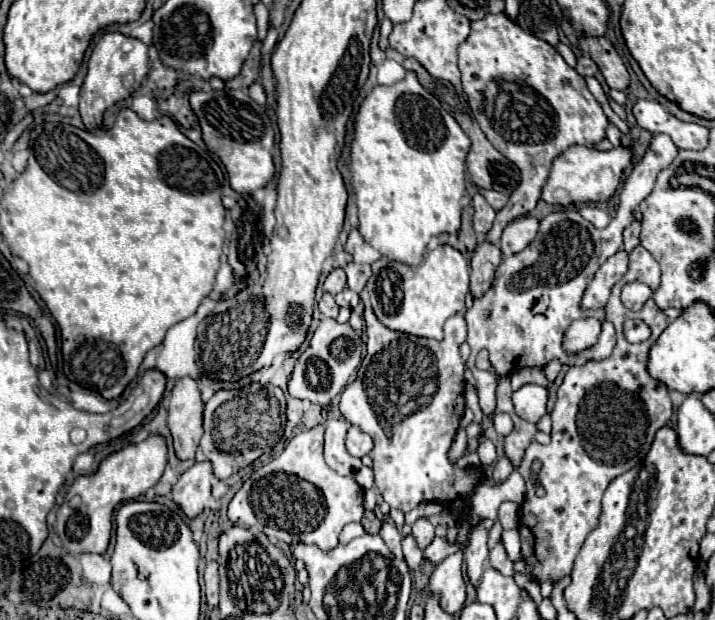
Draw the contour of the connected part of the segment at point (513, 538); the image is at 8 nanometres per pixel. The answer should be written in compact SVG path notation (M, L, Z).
M516 529L502 531L502 545L506 547L506 553L512 561L520 561L520 535Z

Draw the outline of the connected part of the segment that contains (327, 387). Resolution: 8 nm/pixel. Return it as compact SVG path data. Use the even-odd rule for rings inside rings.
M322 319L314 331L308 349L298 357L294 371L288 381L288 393L310 403L328 405L334 395L338 395L348 383L350 375L360 365L362 357L362 339L354 333L348 323L338 323L336 319Z

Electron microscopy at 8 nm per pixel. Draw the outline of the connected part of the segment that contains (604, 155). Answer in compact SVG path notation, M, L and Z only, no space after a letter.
M582 145L568 147L562 155L558 155L552 161L550 177L548 183L542 189L542 199L552 205L572 205L572 203L598 203L598 201L608 201L620 181L624 169L632 163L632 147L630 145L620 145L610 151L600 151L600 149L590 149Z

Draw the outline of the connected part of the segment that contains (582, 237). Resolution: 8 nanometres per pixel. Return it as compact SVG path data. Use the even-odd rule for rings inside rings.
M654 135L646 155L626 179L620 193L618 213L606 229L596 229L574 209L556 211L540 219L540 229L534 237L534 243L530 243L524 251L506 257L500 263L490 291L482 299L474 299L472 309L466 311L466 341L470 345L470 357L466 361L466 367L474 373L478 381L478 397L484 415L494 413L498 373L514 373L522 367L544 367L550 359L560 359L564 365L582 365L592 359L604 359L612 353L616 333L614 325L606 321L604 309L580 309L578 303L586 285L598 271L600 259L604 263L608 257L622 249L622 231L634 219L634 209L642 203L644 197L650 195L656 175L666 169L676 159L676 155L678 147L674 147L674 141L668 135ZM586 317L594 317L602 323L596 345L578 353L564 351L562 341L566 329L572 321ZM480 349L488 349L490 363L494 365L496 373L480 371L474 365Z

